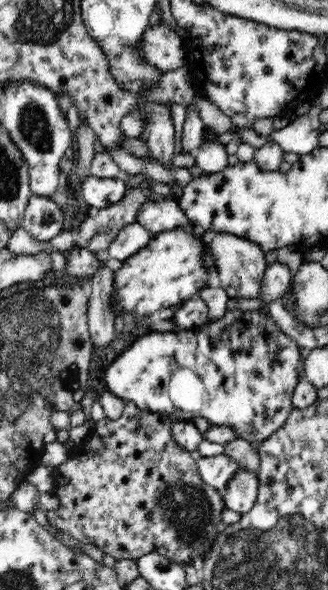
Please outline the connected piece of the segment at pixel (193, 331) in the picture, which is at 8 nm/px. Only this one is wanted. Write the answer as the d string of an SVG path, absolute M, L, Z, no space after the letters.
M239 310L234 312L226 312L222 319L215 322L209 322L208 325L195 326L190 329L182 329L180 332L158 332L148 331L144 336L138 337L130 347L127 347L114 361L106 368L104 374L104 385L106 391L110 392L114 397L123 399L125 402L132 402L143 410L150 410L151 412L162 412L165 414L175 413L181 420L187 421L190 418L204 418L207 419L210 425L228 426L233 428L233 432L240 439L245 439L250 443L264 441L267 437L270 437L272 433L278 431L279 427L286 421L286 418L293 410L290 404L292 392L298 384L297 367L299 366L300 346L290 339L287 335L284 335L274 325L272 319L267 316L260 316L257 311L240 312Z

